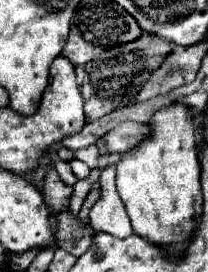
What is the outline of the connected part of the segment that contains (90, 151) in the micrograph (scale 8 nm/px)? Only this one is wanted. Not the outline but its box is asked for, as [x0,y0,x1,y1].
[73,145,99,169]

